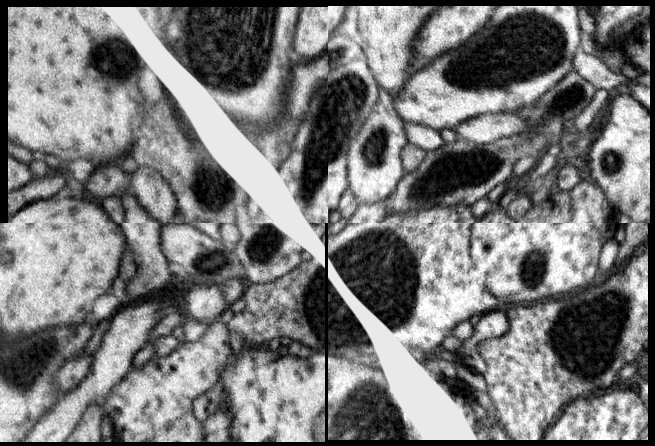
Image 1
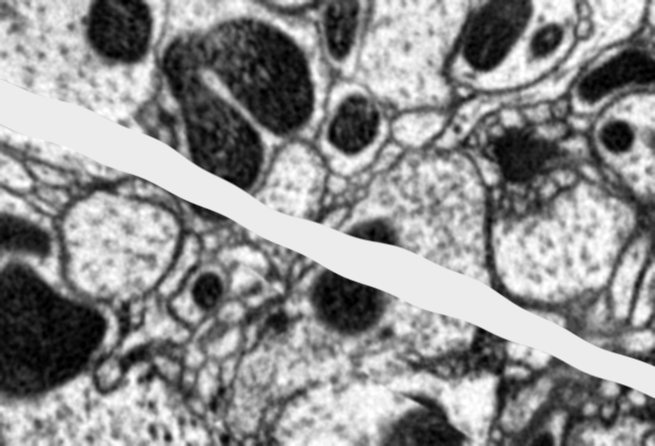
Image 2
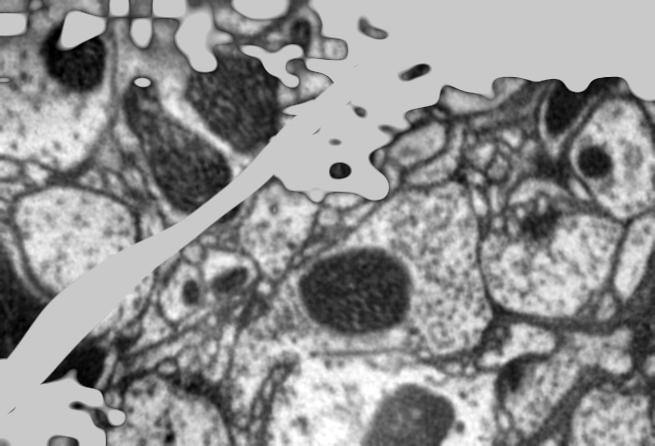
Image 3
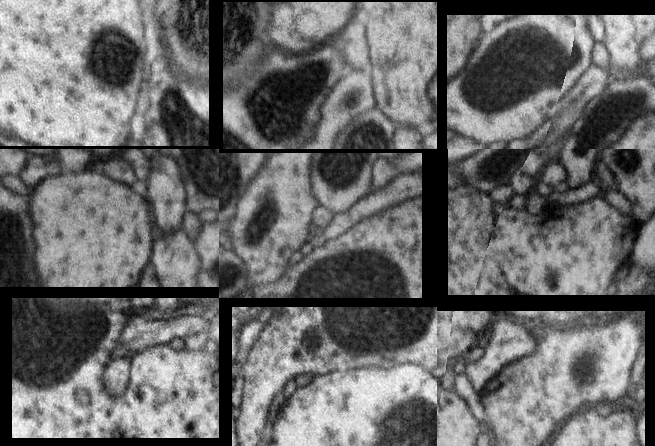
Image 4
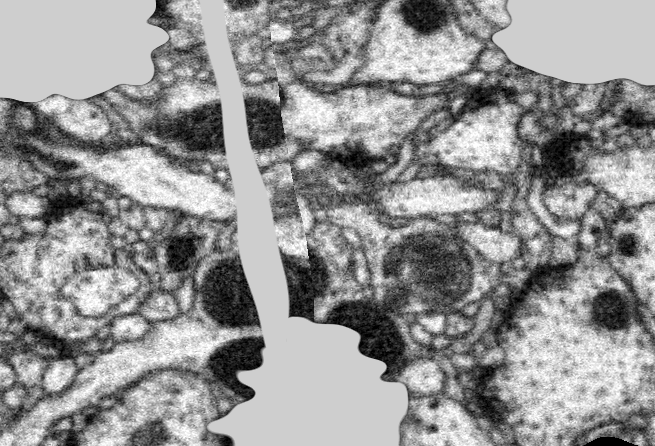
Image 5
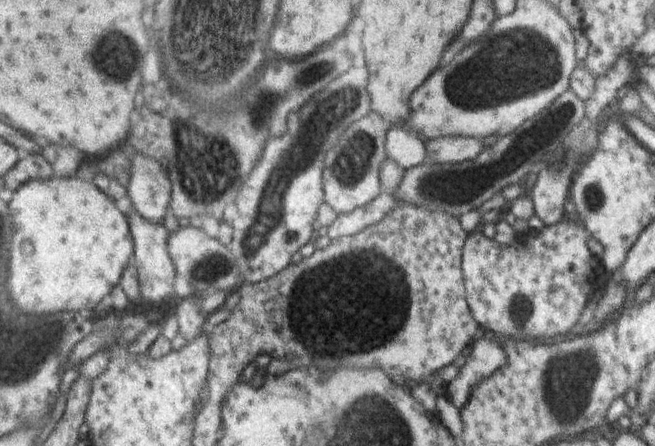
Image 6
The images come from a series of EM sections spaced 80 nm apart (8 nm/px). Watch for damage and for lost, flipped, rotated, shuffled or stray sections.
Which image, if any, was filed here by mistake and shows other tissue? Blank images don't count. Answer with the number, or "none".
5

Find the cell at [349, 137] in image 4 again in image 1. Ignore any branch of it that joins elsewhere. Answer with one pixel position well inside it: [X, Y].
[374, 162]

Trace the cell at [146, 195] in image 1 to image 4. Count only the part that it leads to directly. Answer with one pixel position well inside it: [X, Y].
[165, 191]

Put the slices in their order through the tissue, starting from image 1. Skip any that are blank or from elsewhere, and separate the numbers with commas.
1, 6, 4, 3, 2

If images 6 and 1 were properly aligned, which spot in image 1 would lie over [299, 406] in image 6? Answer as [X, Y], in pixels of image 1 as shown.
[314, 393]

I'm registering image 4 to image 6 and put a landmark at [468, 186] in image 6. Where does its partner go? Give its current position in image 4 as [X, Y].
[490, 170]

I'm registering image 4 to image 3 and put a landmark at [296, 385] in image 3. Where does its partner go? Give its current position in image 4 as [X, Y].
[313, 401]

